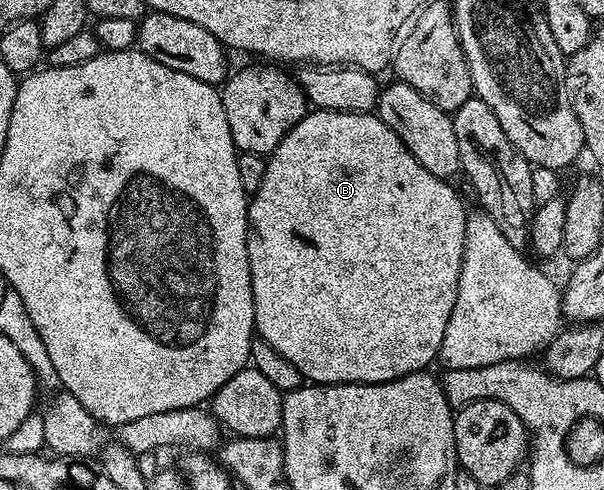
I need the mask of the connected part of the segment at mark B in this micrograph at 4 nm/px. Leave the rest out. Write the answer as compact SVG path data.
M328 109L308 112L267 157L265 179L261 179L261 187L257 187L247 206L247 250L256 334L269 343L273 351L281 351L281 355L301 371L304 379L317 385L380 385L426 370L430 366L427 364L438 358L441 339L445 339L445 326L449 323L449 315L453 315L453 303L457 303L457 283L463 266L469 209L463 206L451 184L450 180L429 175L429 171L413 159L405 143L401 143L374 112L338 113Z

